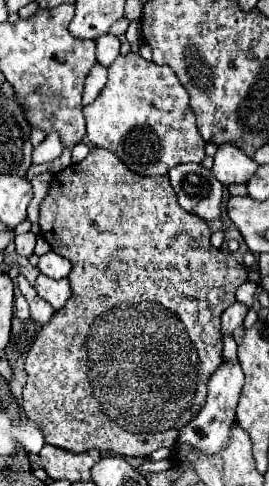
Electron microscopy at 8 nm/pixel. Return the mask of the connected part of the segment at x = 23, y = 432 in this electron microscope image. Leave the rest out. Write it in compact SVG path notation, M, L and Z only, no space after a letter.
M30 420L20 422L20 426L16 428L16 434L18 434L18 442L26 448L26 452L38 454L40 448L44 446L42 430L38 428L38 424L34 424L34 422L30 422Z

